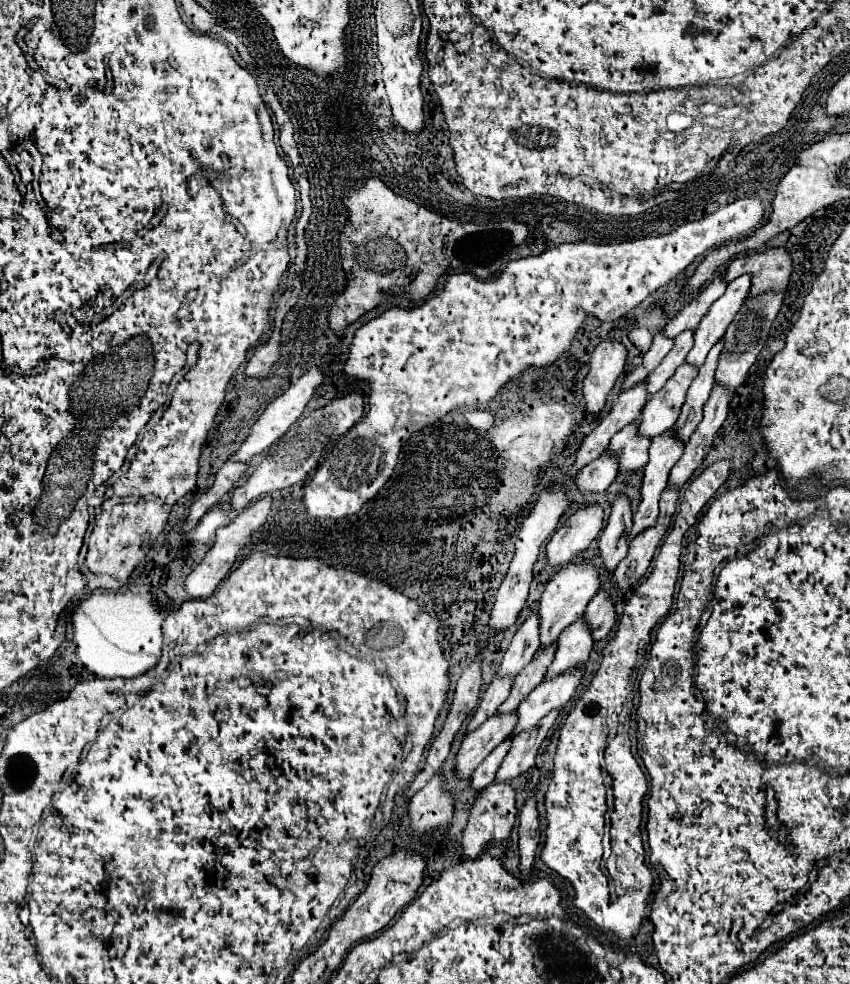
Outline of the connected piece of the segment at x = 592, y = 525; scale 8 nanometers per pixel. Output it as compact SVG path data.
M593 504L577 510L565 526L561 526L549 540L545 550L545 564L553 568L567 566L577 554L585 552L603 528L603 510Z

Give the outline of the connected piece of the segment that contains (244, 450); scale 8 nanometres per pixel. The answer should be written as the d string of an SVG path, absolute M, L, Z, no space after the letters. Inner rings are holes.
M317 368L309 370L307 374L303 374L285 394L281 394L279 398L275 398L275 400L263 410L263 414L249 426L249 430L247 430L247 434L245 434L245 440L243 440L241 448L239 448L235 454L231 454L229 460L233 460L233 462L249 462L253 456L261 454L261 452L267 450L273 442L277 442L277 440L289 430L289 426L295 424L295 422L299 420L299 416L303 414L307 402L309 402L311 396L313 396L315 388L317 388L323 380L325 380L325 376L323 376L323 372L317 370Z

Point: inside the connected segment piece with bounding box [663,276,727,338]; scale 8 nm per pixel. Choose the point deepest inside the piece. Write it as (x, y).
(688, 319)

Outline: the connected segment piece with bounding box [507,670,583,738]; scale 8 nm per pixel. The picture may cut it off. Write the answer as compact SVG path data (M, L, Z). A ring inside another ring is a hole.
M569 670L553 680L541 682L517 708L517 724L507 738L517 736L521 730L535 728L551 710L561 710L573 696L581 676L583 670Z

